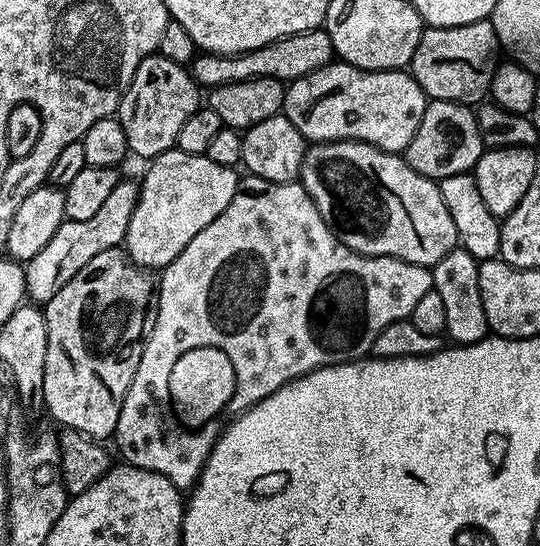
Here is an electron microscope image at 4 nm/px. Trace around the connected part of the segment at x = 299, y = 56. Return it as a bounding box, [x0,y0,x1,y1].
[190,27,334,91]

